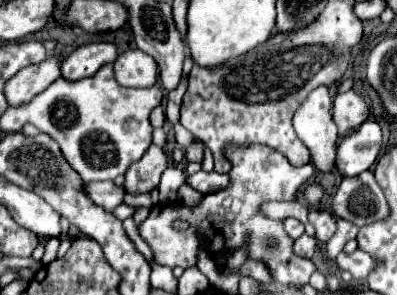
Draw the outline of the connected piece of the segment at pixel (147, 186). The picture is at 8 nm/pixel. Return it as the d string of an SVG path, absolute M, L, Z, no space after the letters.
M150 144L148 152L136 162L130 164L128 172L124 174L126 182L124 188L128 192L150 192L158 186L162 172L168 168L168 156L156 144Z

